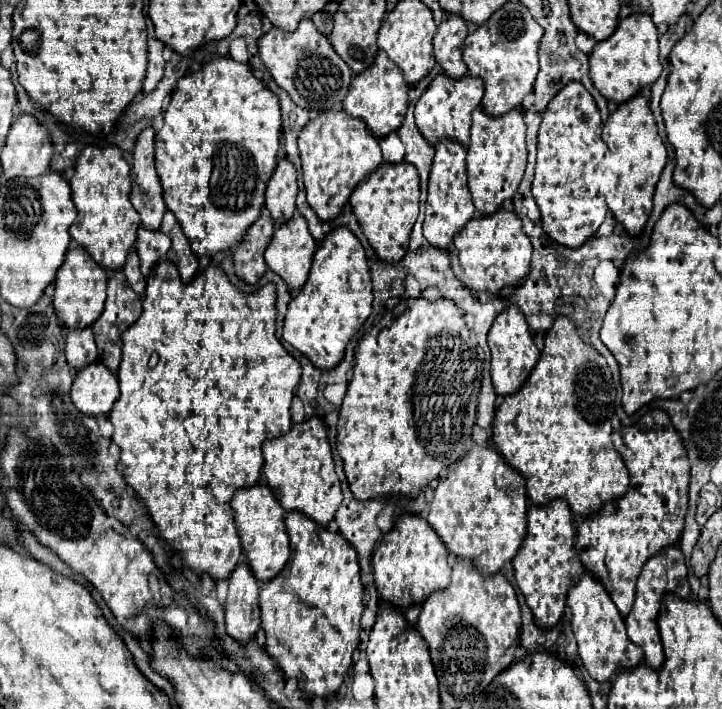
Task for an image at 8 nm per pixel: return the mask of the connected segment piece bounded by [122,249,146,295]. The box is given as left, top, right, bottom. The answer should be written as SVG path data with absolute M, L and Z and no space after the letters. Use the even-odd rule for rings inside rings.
M134 249L128 253L128 257L126 257L126 263L124 263L122 271L124 271L124 275L126 275L126 279L128 279L130 287L132 287L138 295L144 295L146 279L144 279L144 275L142 275L142 271L140 271L140 261L138 261L138 255L136 255L136 251L134 251Z

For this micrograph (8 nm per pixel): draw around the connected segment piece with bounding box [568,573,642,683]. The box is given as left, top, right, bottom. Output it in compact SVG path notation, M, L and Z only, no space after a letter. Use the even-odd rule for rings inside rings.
M584 573L568 591L568 607L572 611L572 631L578 643L578 653L584 661L584 667L596 681L608 681L618 669L630 669L642 661L642 649L628 639L624 617L612 603L608 591L604 591L600 579Z

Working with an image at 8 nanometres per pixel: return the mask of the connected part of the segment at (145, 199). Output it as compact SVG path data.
M146 127L134 145L132 153L132 191L130 199L142 217L142 227L158 229L166 203L162 199L160 179L154 169L154 129Z

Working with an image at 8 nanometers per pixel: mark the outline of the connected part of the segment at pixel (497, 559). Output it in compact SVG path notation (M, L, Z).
M474 443L472 449L466 453L466 457L456 461L456 465L448 471L448 475L438 481L426 521L440 535L440 539L444 539L450 553L470 559L484 575L492 575L498 573L504 567L504 563L510 561L520 549L526 537L526 511L528 507L526 507L524 477L518 471L512 471L512 467L508 467L508 463L500 459L500 453L492 445Z

